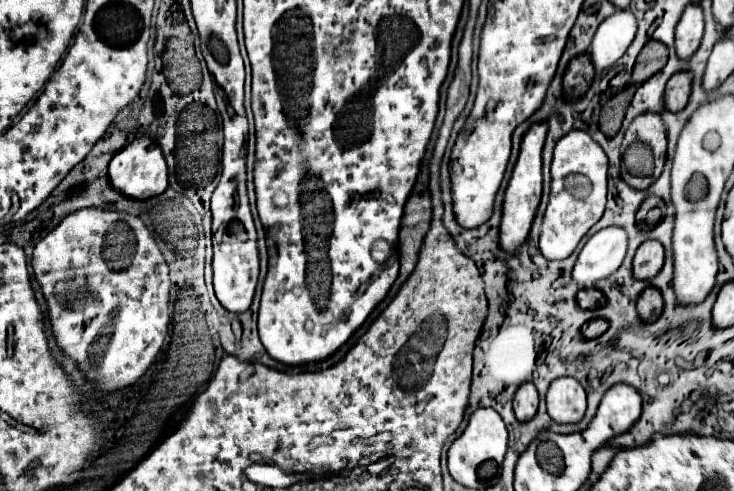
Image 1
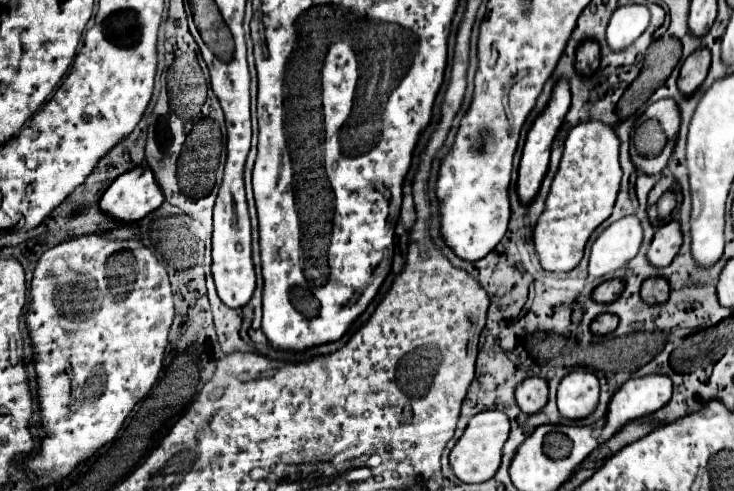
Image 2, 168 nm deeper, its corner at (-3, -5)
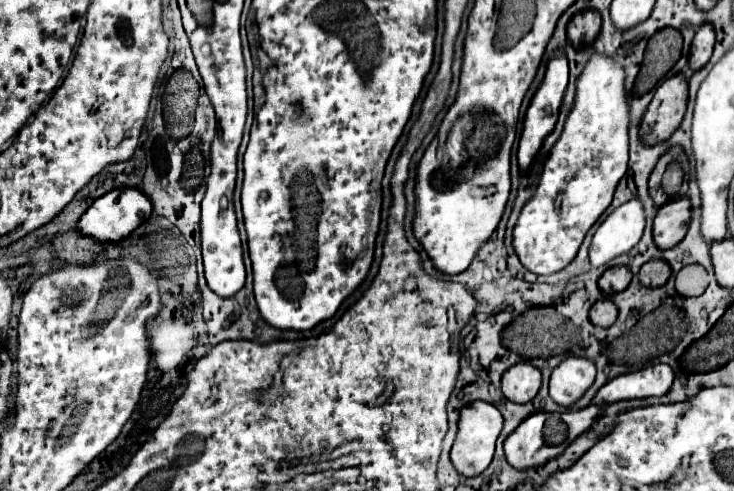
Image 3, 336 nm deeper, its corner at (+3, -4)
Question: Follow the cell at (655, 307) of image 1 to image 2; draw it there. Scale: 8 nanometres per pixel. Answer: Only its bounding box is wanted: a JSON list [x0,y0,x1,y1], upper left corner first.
[640,278,668,304]

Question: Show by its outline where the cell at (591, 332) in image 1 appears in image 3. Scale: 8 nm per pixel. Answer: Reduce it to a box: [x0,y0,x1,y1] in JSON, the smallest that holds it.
[590,301,618,327]

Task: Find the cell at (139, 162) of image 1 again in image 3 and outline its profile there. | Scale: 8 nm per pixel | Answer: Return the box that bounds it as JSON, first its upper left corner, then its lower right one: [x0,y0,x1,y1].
[78,187,152,241]

